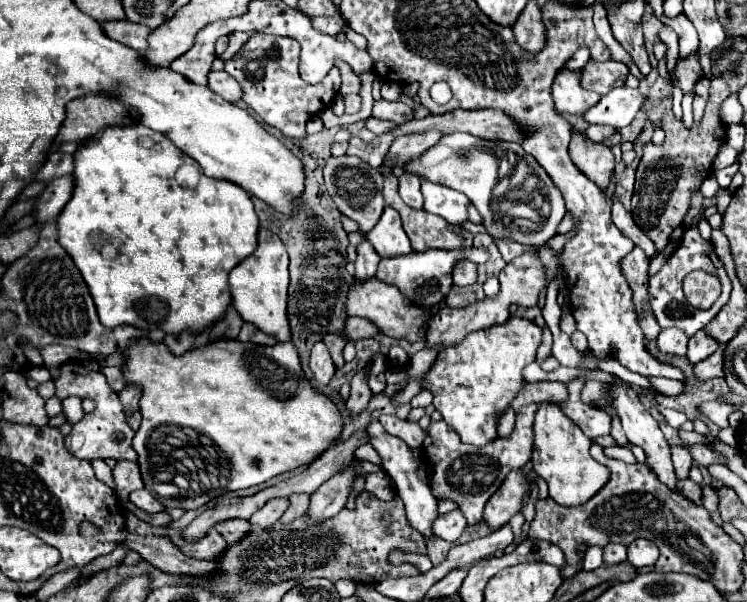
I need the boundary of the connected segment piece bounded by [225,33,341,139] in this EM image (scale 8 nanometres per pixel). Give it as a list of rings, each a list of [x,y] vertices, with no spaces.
[[[255,33],[227,63],[225,63],[225,71],[233,75],[233,79],[237,79],[237,83],[243,87],[243,101],[271,127],[279,129],[283,135],[287,137],[295,137],[301,139],[305,137],[305,123],[307,119],[311,119],[313,115],[319,115],[323,109],[329,109],[341,89],[341,71],[339,69],[331,69],[327,73],[327,77],[317,83],[317,85],[309,85],[299,77],[299,53],[301,53],[301,45],[299,41],[291,39],[291,37],[279,37],[279,35],[265,35],[265,33]]]

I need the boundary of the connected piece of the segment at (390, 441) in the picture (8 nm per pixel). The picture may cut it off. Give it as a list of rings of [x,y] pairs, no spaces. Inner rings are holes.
[[[371,419],[371,421],[367,423],[365,431],[367,431],[367,435],[369,435],[369,443],[375,447],[375,451],[377,451],[379,457],[381,457],[381,467],[389,473],[389,477],[391,477],[393,483],[395,483],[397,495],[399,495],[399,497],[403,499],[403,503],[405,503],[405,513],[407,513],[409,525],[411,525],[415,531],[419,531],[425,539],[433,539],[435,535],[433,535],[431,527],[433,527],[433,521],[439,517],[439,513],[437,513],[437,499],[435,499],[435,495],[431,493],[431,487],[429,487],[427,483],[423,483],[423,481],[415,475],[415,471],[417,471],[419,465],[413,461],[413,455],[411,455],[409,445],[407,445],[403,439],[399,439],[399,437],[395,437],[395,435],[389,435],[377,419]]]

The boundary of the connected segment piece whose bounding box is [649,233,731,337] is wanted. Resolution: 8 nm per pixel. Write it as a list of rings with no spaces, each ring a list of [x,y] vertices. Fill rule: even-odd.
[[[687,233],[677,251],[667,259],[667,263],[661,267],[661,271],[649,279],[649,303],[651,303],[651,309],[653,309],[653,315],[659,323],[661,329],[669,329],[669,327],[677,327],[677,329],[683,329],[687,337],[693,337],[699,329],[703,329],[719,311],[721,307],[727,303],[729,299],[729,293],[731,293],[731,279],[727,277],[725,269],[723,269],[723,263],[719,261],[719,257],[715,255],[715,249],[711,243],[707,243],[705,239],[699,237],[699,233]],[[691,271],[705,271],[705,273],[711,273],[711,275],[717,275],[719,281],[721,281],[721,295],[719,295],[719,301],[715,301],[715,305],[711,309],[695,309],[685,293],[683,293],[683,279],[685,275],[689,275]]]

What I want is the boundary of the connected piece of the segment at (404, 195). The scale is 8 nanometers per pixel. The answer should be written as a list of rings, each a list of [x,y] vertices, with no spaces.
[[[401,173],[399,175],[399,195],[401,199],[409,205],[409,207],[415,207],[415,209],[421,209],[423,207],[423,197],[421,197],[421,189],[419,189],[419,179],[415,175],[407,175],[407,173]]]

